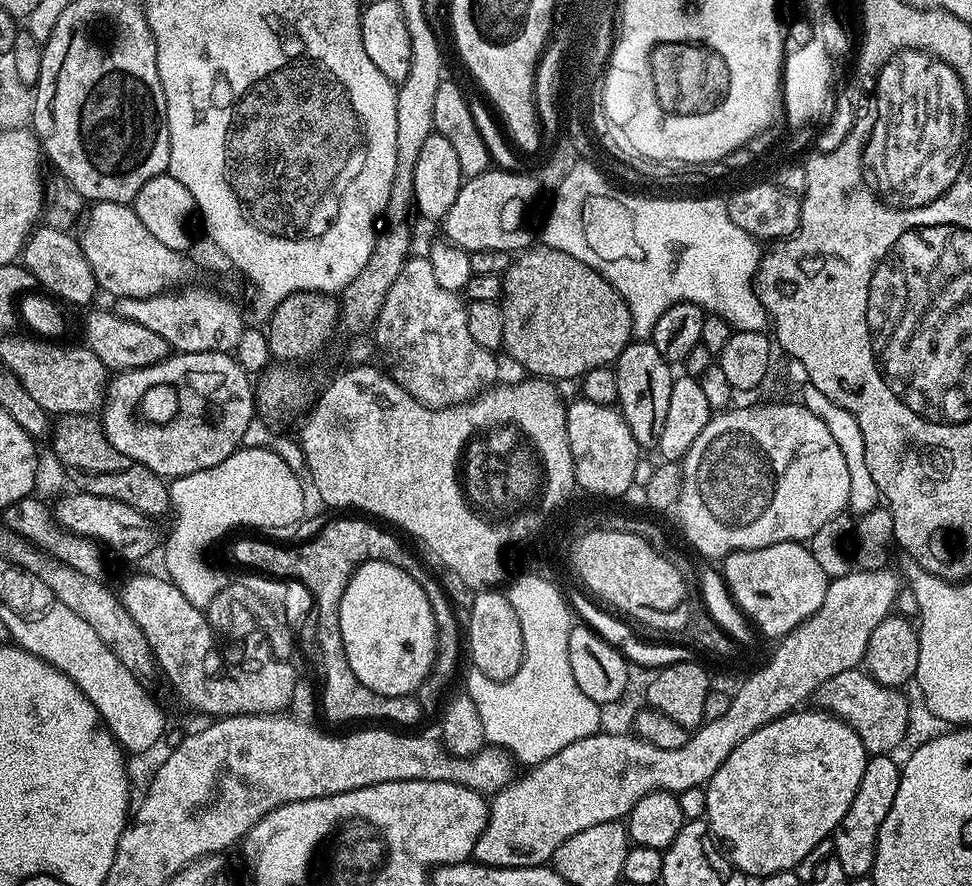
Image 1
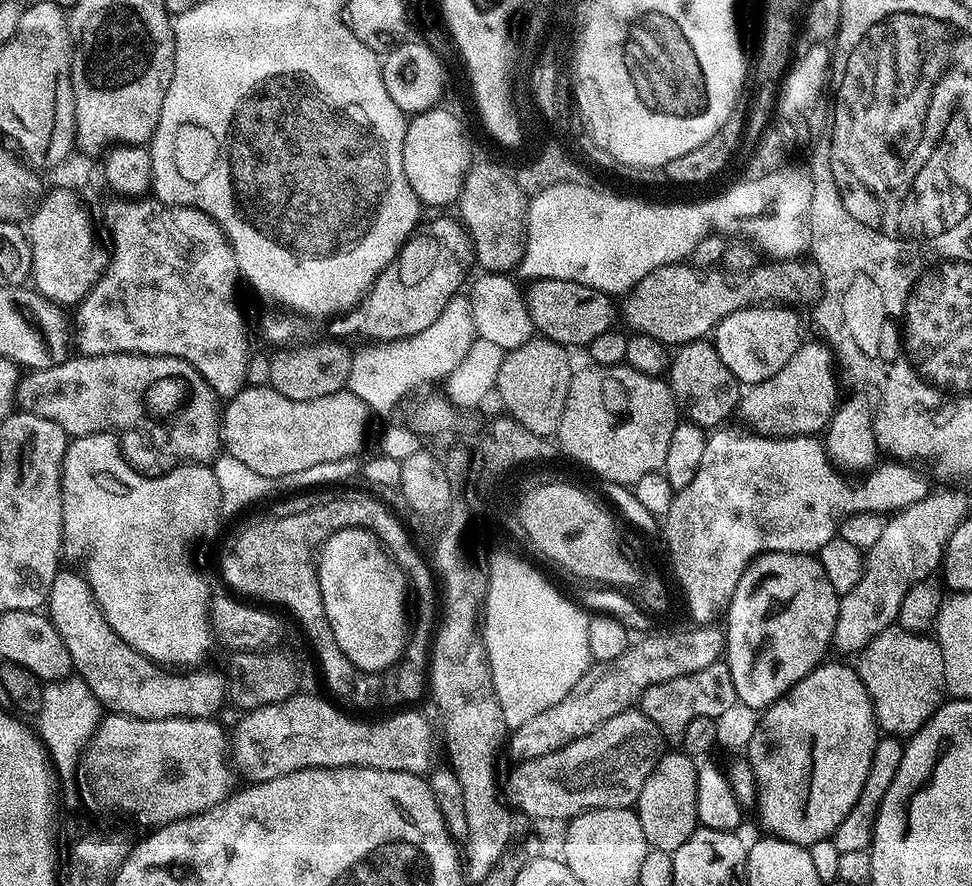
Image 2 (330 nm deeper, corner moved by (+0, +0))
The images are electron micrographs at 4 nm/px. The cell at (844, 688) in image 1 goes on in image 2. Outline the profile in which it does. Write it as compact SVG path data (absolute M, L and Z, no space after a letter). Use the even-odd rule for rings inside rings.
M893 626L877 634L858 659L858 671L872 699L877 725L885 733L897 738L913 736L945 703L944 659L939 642L931 635Z

